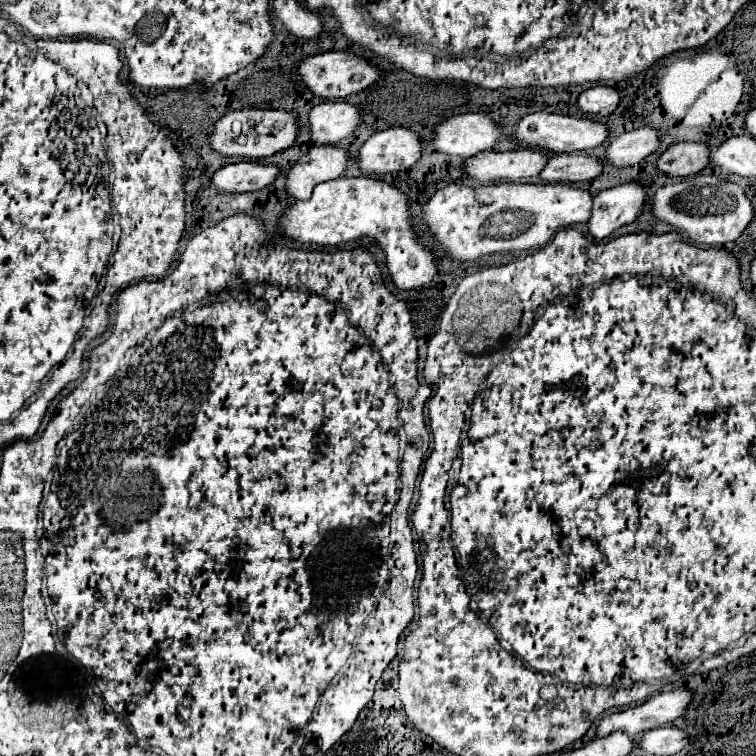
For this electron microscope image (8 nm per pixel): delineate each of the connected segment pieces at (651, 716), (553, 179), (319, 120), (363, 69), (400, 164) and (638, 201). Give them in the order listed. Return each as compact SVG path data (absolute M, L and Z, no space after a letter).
M675 689L667 693L657 693L637 707L615 711L599 719L597 737L607 737L613 731L625 731L631 739L635 739L637 735L649 729L667 725L677 717L681 717L689 701L691 701L691 691Z
M551 155L539 173L545 183L585 183L601 173L601 161L589 155Z
M325 101L309 111L309 135L317 145L335 145L359 125L359 111L345 101Z
M337 51L317 53L317 55L309 55L309 57L301 59L301 63L297 65L297 73L299 73L305 89L321 99L343 99L347 95L359 93L361 89L369 87L371 83L375 83L381 77L381 71L377 67L369 65L365 59L355 57L351 53L337 53Z
M391 127L369 137L355 155L359 171L365 173L393 173L409 169L421 153L419 135L403 127Z
M625 183L613 189L599 191L593 197L591 217L587 221L587 233L593 239L605 239L621 225L635 221L643 211L645 189L639 183Z

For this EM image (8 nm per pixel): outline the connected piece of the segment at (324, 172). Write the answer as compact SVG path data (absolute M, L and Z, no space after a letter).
M315 147L307 161L297 161L285 177L285 193L295 199L309 199L317 183L341 177L349 155L341 147Z

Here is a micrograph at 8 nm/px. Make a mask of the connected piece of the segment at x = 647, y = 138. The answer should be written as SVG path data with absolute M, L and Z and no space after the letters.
M641 127L631 133L623 133L609 141L605 147L605 161L613 167L637 165L649 153L655 153L659 145L659 131L653 127Z

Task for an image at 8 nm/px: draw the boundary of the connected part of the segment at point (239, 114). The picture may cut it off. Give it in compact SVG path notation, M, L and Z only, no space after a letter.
M241 109L241 111L223 113L215 121L213 133L207 137L207 145L211 151L221 155L259 159L291 147L295 135L297 135L297 125L295 125L295 115L291 113L277 109Z

